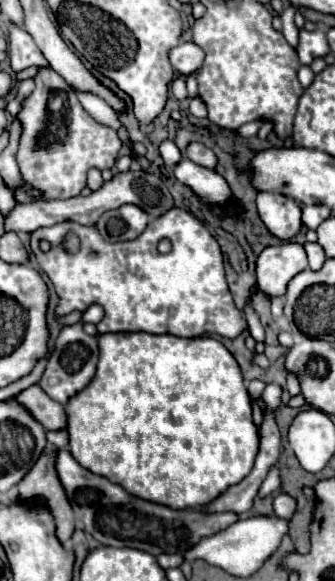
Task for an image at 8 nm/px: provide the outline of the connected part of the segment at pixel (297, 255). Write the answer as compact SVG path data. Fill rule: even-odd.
M280 244L268 246L256 262L258 292L268 298L284 296L288 282L302 270L308 268L306 252L300 244Z

